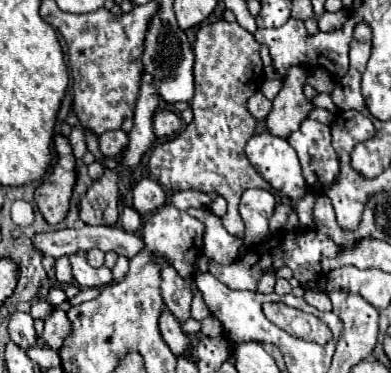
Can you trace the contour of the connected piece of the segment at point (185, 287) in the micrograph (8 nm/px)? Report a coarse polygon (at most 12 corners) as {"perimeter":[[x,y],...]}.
{"perimeter":[[161,261],[161,293],[167,309],[185,323],[193,287]]}

